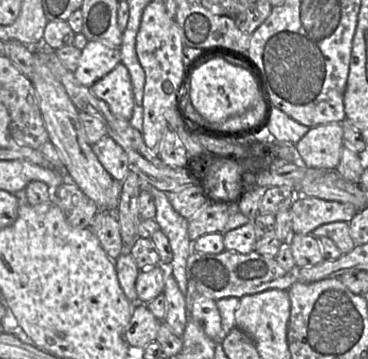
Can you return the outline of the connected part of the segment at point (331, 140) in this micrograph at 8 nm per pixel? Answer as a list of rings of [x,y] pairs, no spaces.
[[[340,122],[310,127],[294,145],[296,160],[307,167],[335,170],[344,144]]]

